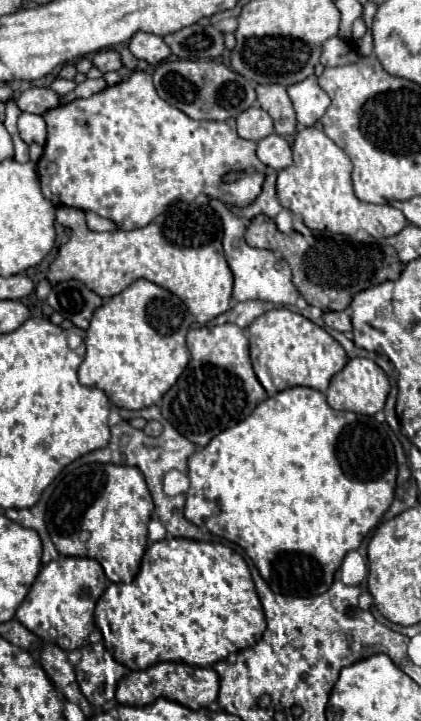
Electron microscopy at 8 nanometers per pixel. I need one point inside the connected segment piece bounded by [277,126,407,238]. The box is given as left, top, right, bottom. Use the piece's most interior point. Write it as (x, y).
(317, 186)

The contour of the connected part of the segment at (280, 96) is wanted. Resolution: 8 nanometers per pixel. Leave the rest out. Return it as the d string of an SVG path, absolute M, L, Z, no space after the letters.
M259 84L257 88L257 104L273 118L275 132L281 136L295 132L295 110L287 96L287 88L281 84Z

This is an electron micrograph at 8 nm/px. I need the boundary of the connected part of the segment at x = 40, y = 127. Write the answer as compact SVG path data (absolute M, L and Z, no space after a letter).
M23 112L17 120L17 128L19 128L19 134L25 144L33 144L33 142L39 146L45 144L47 128L45 128L45 120L39 114L25 114Z

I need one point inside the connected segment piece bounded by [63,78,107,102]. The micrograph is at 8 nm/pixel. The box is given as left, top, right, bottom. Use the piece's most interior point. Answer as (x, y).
(89, 87)

